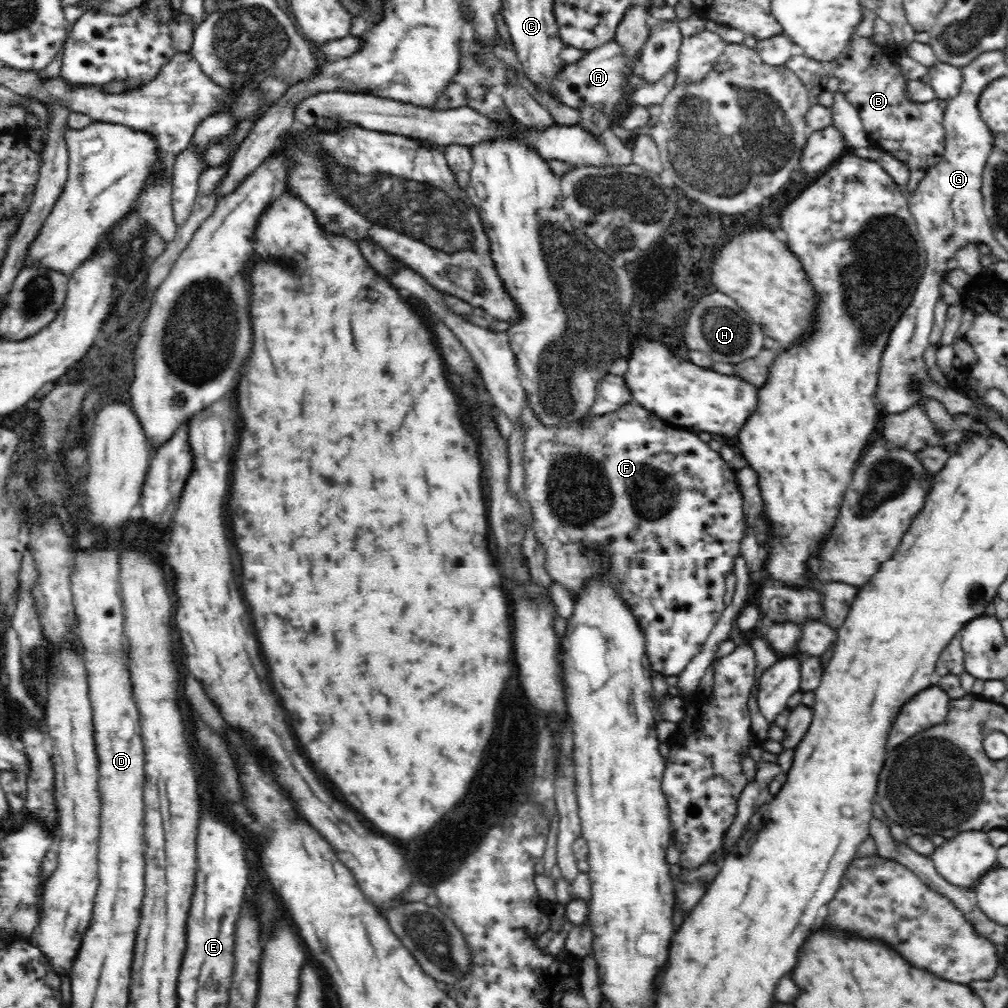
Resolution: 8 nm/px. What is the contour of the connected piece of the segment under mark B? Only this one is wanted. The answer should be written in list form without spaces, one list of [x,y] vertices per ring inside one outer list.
[[[854,35],[846,50],[825,67],[830,76],[838,78],[839,92],[858,109],[864,129],[878,146],[898,160],[906,161],[910,171],[916,168],[928,170],[938,164],[944,154],[943,118],[947,101],[918,102],[910,99],[906,91],[910,79],[897,62],[886,64],[886,60],[895,60],[894,56],[889,56],[886,47],[874,44],[871,37]]]

